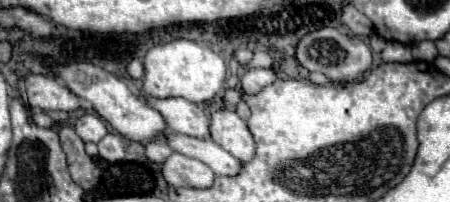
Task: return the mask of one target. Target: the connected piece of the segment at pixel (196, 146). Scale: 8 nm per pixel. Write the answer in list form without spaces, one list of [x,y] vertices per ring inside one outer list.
[[[166,134],[162,138],[172,146],[172,150],[208,164],[216,176],[236,176],[242,168],[242,162],[230,156],[214,140],[198,140],[184,134]]]

